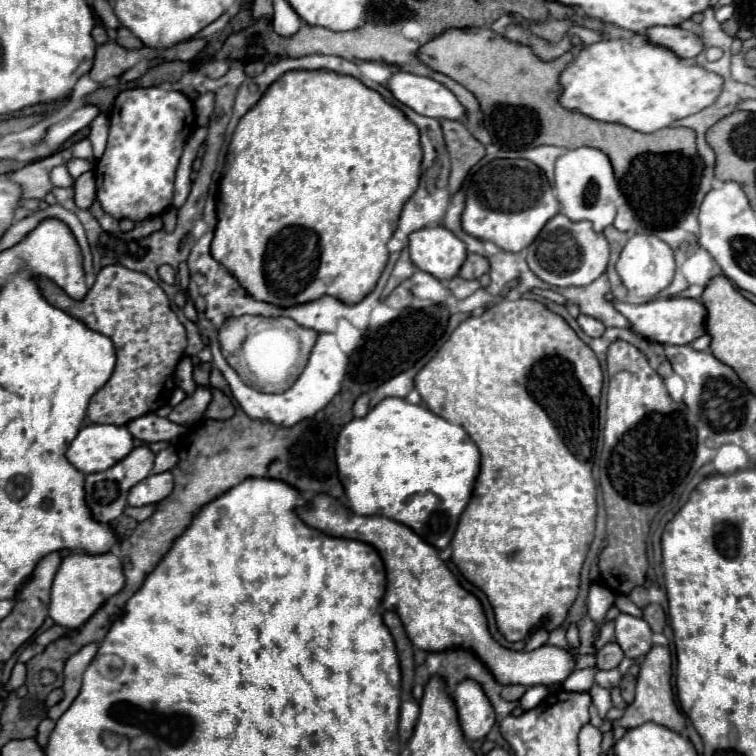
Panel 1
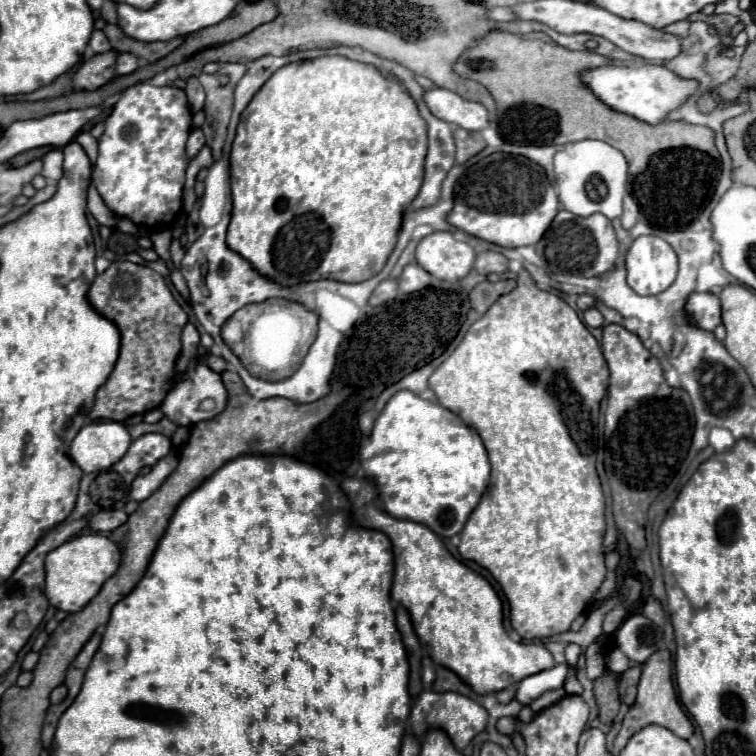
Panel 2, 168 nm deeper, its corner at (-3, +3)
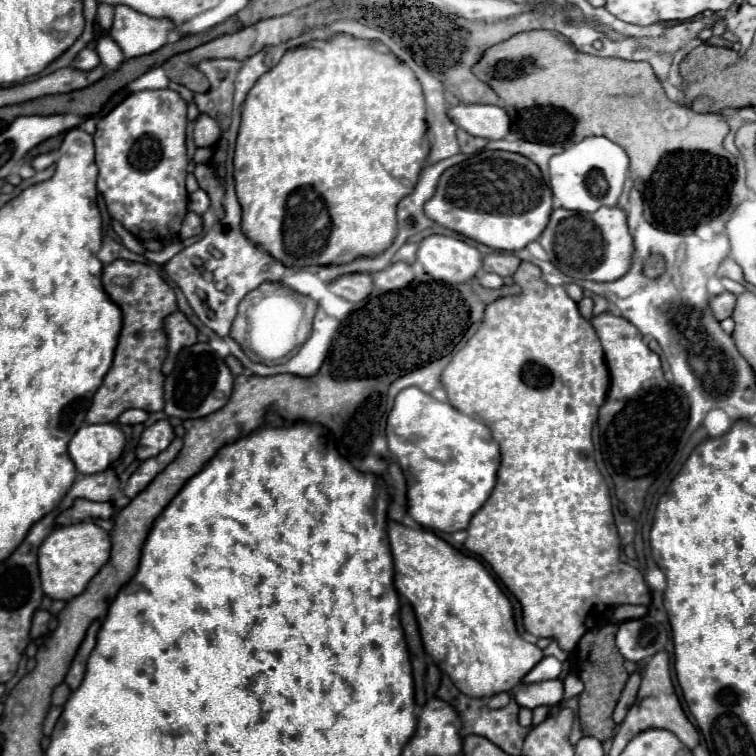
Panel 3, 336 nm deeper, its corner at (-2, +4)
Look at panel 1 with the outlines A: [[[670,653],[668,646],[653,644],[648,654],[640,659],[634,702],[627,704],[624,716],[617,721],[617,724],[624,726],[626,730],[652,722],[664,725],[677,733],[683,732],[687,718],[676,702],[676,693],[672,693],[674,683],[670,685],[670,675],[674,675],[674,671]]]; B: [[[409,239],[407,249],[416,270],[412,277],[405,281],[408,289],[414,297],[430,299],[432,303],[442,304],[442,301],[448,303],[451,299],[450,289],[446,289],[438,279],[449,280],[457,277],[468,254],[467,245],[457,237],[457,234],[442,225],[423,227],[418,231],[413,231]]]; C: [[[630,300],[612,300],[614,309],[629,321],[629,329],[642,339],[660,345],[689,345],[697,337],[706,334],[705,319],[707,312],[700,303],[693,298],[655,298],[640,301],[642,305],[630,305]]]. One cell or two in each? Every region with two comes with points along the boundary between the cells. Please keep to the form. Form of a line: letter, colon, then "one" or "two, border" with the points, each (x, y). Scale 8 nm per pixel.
A: one
B: two, border (416, 269), (425, 270), (438, 278)
C: one

